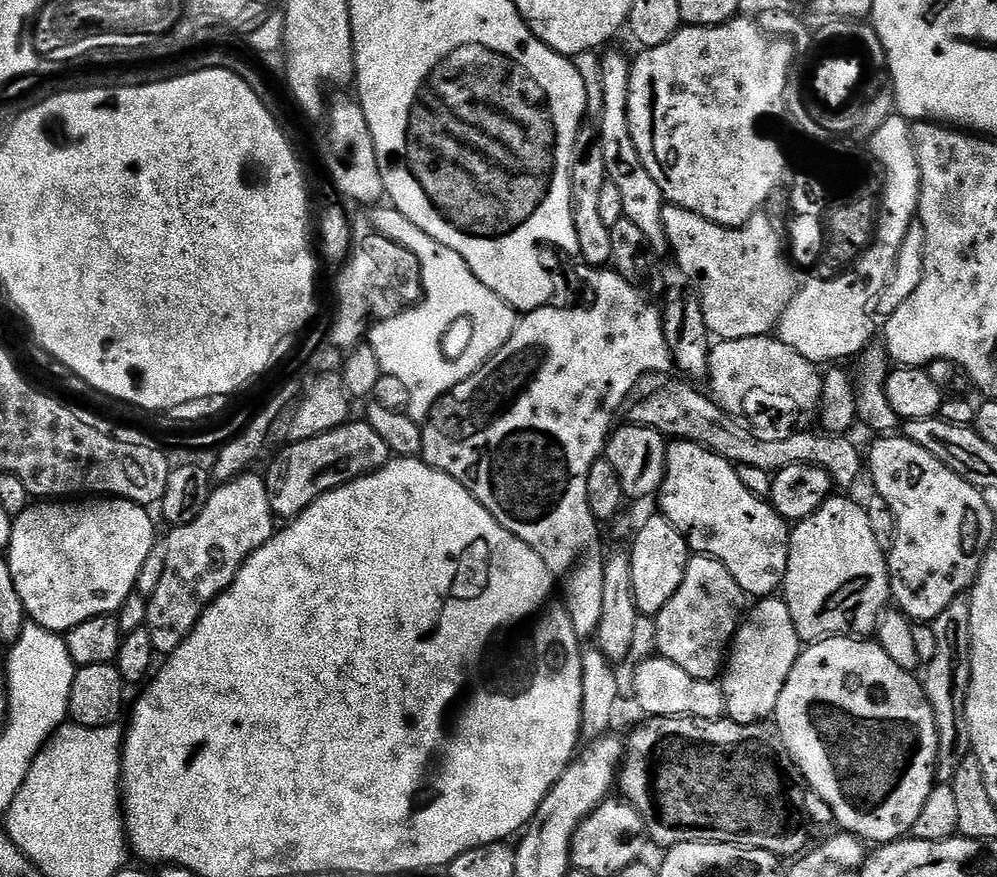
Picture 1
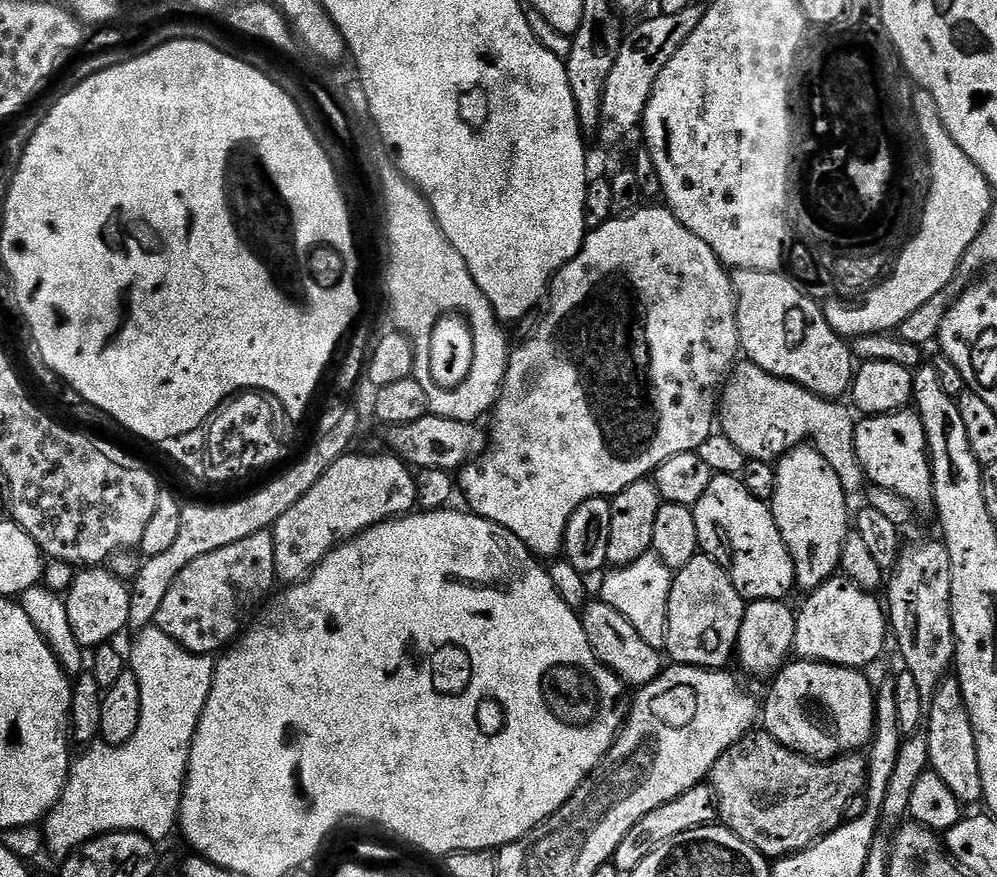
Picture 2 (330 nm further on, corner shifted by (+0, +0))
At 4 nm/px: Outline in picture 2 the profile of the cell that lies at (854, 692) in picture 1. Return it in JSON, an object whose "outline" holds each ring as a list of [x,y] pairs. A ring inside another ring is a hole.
{"outline":[[[793,659],[793,664],[785,663],[783,667],[775,673],[776,681],[772,684],[772,689],[768,692],[768,701],[763,701],[762,704],[762,724],[763,727],[774,737],[779,744],[785,744],[787,748],[794,752],[800,753],[801,756],[806,756],[814,760],[825,761],[835,760],[837,756],[855,753],[860,750],[860,747],[867,745],[871,741],[876,730],[876,694],[874,684],[864,677],[863,671],[854,668],[840,668],[836,664],[824,664],[821,660],[801,660]]]}

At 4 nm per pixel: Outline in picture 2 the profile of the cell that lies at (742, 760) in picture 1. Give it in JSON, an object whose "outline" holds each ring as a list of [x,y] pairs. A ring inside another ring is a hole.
{"outline":[[[767,730],[743,736],[718,758],[710,773],[723,827],[769,858],[793,856],[829,836],[845,823],[850,802],[867,786],[868,762],[863,755],[845,754],[823,762],[809,759],[779,744]]]}

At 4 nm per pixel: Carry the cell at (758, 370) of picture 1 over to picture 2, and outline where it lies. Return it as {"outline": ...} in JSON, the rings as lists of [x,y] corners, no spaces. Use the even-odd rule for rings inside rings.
{"outline":[[[740,362],[733,367],[718,396],[719,431],[749,460],[776,462],[790,449],[810,442],[834,466],[834,474],[838,474],[845,492],[855,494],[865,491],[866,477],[856,449],[857,421],[852,420],[853,413],[849,412],[840,402],[825,400],[751,362]]]}

